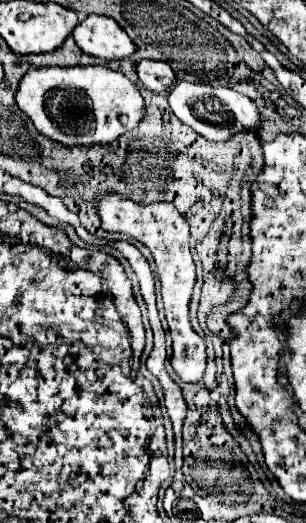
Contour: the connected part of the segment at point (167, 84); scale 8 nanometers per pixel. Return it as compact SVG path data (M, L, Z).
M140 60L136 64L136 74L144 88L154 92L168 92L176 84L176 74L166 62L156 60Z

